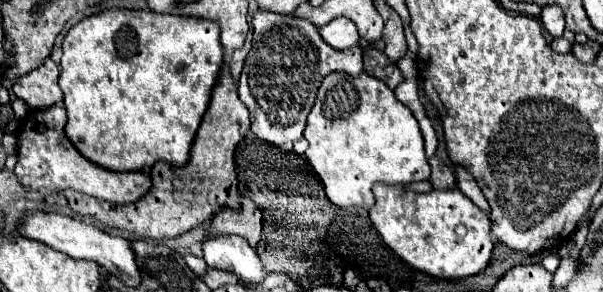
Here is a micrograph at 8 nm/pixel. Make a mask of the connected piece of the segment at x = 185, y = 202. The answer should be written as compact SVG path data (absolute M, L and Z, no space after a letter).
M215 94L203 122L193 140L193 148L189 152L189 164L185 168L173 168L173 164L157 162L151 170L151 188L143 196L127 206L109 204L91 196L85 196L75 190L65 190L65 198L69 206L81 216L93 216L107 226L117 226L127 232L149 236L149 238L173 238L179 236L199 224L207 226L215 212L221 208L239 206L239 190L237 190L237 174L235 174L235 146L241 142L245 132L249 130L249 112L237 94Z

